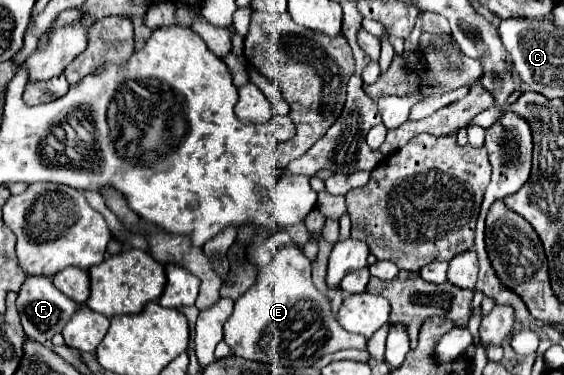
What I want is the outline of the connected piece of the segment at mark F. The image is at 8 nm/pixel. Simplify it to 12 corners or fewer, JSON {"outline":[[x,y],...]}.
{"outline":[[29,276],[19,292],[27,336],[51,346],[81,308],[47,276]]}

